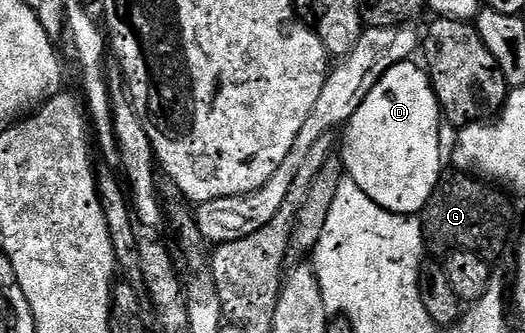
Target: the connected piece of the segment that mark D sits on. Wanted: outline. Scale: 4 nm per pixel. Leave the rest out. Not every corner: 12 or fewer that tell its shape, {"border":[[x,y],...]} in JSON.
{"border":[[401,61],[344,126],[341,164],[420,214],[443,176],[441,104]]}

